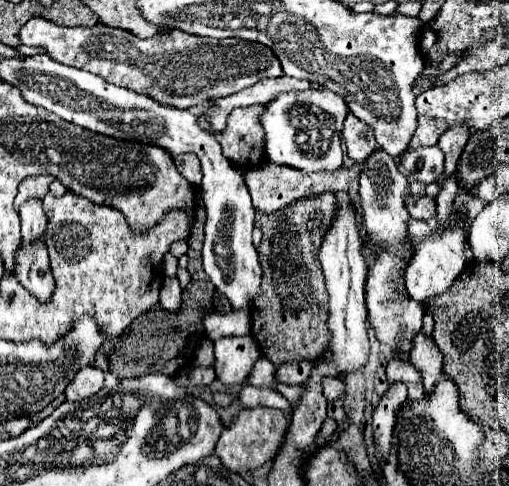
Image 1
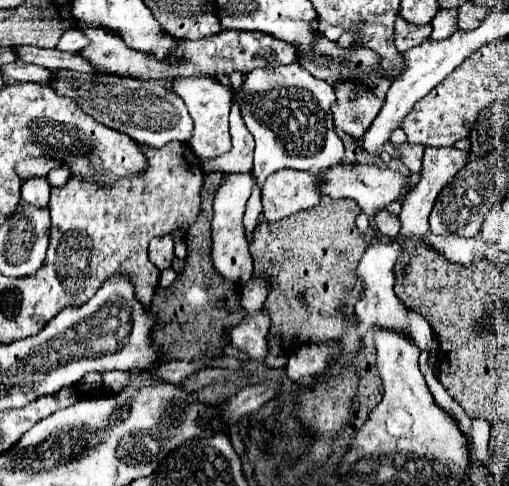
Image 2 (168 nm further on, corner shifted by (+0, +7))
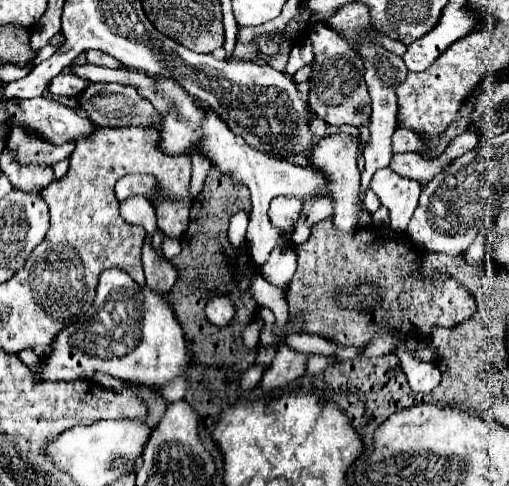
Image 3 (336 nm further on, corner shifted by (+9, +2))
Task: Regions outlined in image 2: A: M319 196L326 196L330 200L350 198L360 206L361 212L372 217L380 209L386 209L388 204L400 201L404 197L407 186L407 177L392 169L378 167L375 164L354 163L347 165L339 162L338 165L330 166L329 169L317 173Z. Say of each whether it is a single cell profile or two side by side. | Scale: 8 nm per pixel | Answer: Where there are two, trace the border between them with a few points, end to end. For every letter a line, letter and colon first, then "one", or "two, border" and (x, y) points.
A: one

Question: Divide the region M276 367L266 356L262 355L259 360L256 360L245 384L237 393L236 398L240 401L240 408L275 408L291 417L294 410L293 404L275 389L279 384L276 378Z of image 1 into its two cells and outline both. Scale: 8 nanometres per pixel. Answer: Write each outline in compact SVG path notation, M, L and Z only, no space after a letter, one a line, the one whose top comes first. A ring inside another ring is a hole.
M260 356L260 359L252 365L252 370L250 370L245 384L274 390L279 384L276 378L276 367L266 356Z
M243 384L236 397L240 401L240 408L254 409L257 407L269 407L282 410L290 418L294 407L290 400L282 396L276 389L255 387L251 384Z

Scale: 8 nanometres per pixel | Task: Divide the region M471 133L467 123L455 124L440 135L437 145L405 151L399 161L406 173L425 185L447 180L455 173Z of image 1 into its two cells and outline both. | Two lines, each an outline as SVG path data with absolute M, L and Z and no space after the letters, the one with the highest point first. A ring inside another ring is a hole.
M467 123L455 124L448 128L440 135L437 145L445 155L444 173L441 175L441 180L447 180L452 174L455 173L455 168L458 164L458 159L462 155L463 148L471 136L471 129L467 127Z
M438 145L405 151L399 161L406 173L414 176L418 182L423 182L425 185L441 182L445 155Z

